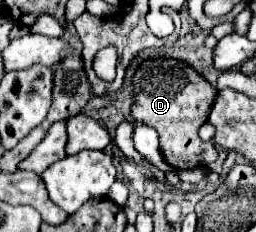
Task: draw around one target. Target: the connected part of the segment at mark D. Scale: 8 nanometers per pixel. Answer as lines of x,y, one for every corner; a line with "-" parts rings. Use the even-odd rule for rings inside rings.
146,60
134,76
134,104
132,118
152,126
160,136
160,150
168,164
176,170
204,168
218,158
210,142
200,140
198,128
208,118
214,104
216,88
212,88
200,74
178,60

